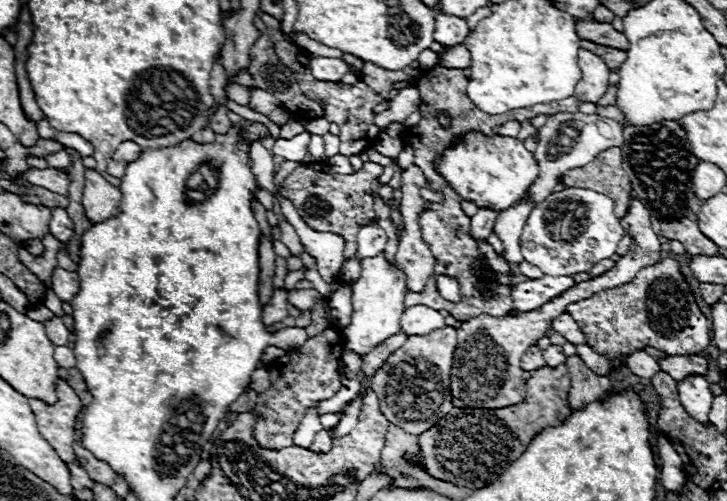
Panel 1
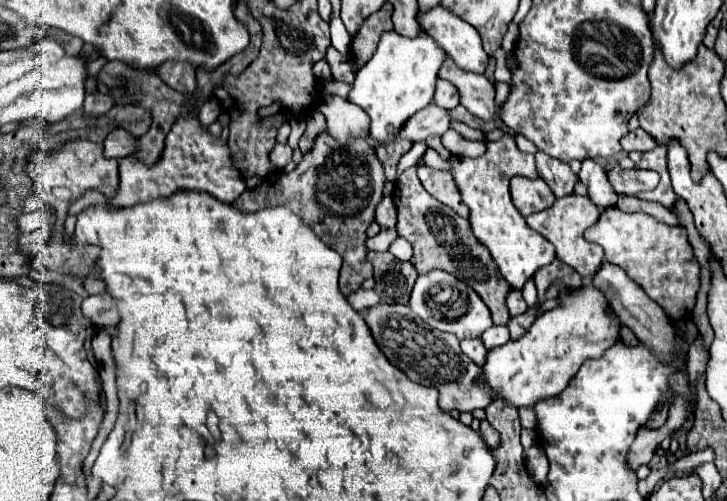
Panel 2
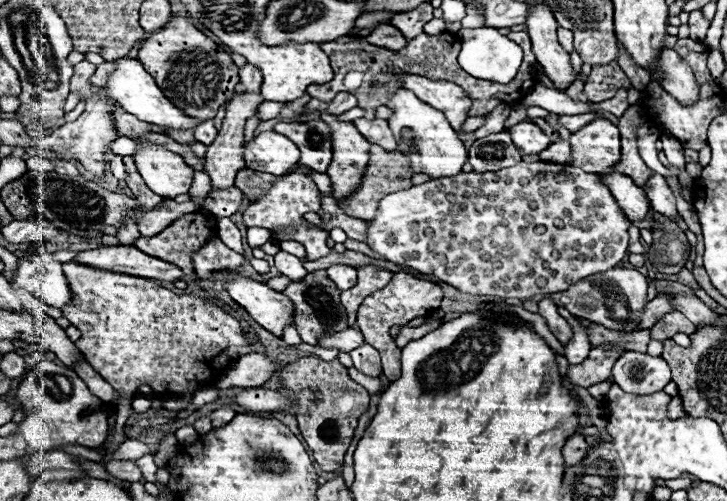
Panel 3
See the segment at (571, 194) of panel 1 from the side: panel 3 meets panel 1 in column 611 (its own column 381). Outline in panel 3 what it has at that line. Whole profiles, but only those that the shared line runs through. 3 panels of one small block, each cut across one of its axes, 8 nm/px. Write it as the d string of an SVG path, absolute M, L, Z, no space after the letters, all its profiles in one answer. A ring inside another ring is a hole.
M540 160L540 162L518 162L516 166L502 168L498 172L484 172L484 174L460 172L458 176L446 176L442 180L430 180L424 184L412 186L408 190L386 194L378 204L376 216L368 222L366 244L382 258L386 258L394 264L414 268L422 274L434 274L436 278L454 286L458 292L486 294L486 296L500 296L500 298L532 298L536 294L562 292L562 288L570 288L570 284L576 284L578 280L584 280L586 276L614 268L628 254L628 226L630 226L630 220L626 218L626 214L622 212L622 208L614 200L614 196L610 196L610 190L602 184L602 180L596 174L588 174L588 172L568 166L568 164Z

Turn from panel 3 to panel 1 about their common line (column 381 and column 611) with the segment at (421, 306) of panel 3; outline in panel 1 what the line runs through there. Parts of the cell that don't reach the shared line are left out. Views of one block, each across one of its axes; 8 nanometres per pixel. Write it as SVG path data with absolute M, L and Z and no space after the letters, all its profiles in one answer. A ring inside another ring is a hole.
M672 258L640 270L636 280L626 286L570 304L566 312L578 320L588 346L610 356L632 354L644 346L654 346L670 356L686 356L700 354L710 344L710 322L700 312L690 286L680 274L678 262Z

